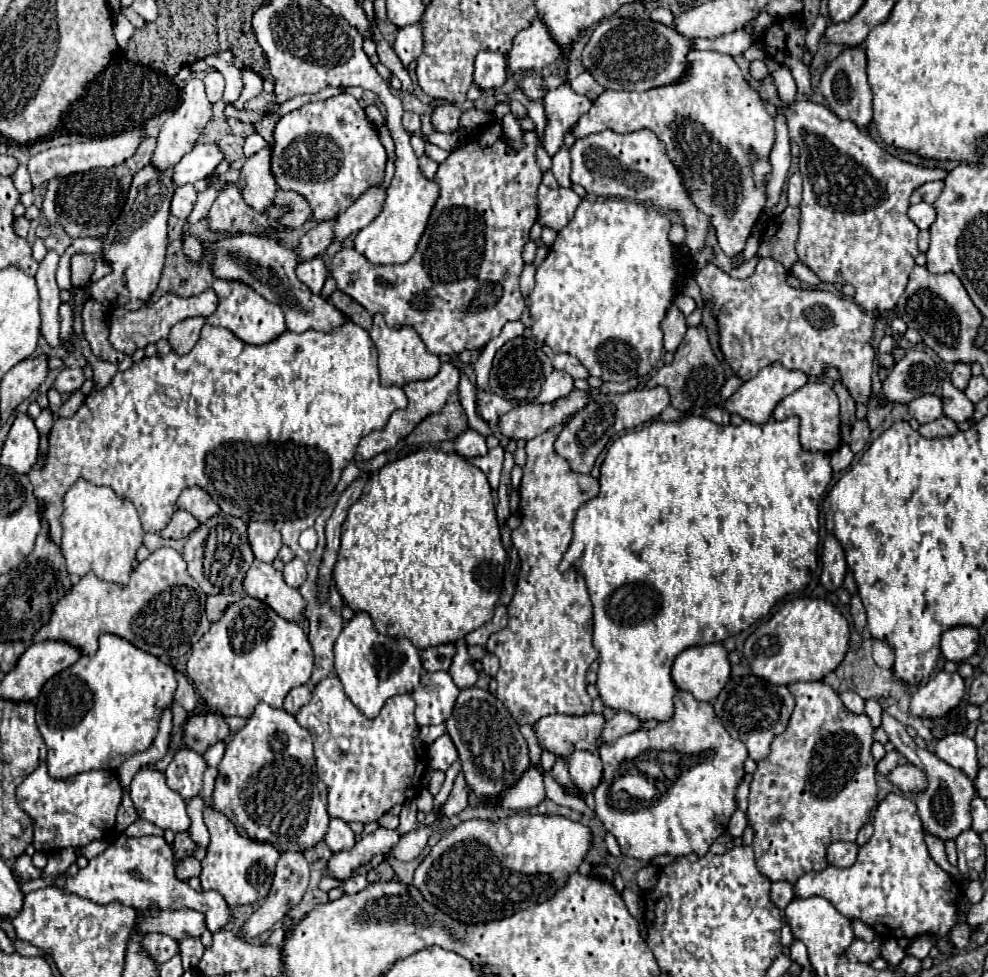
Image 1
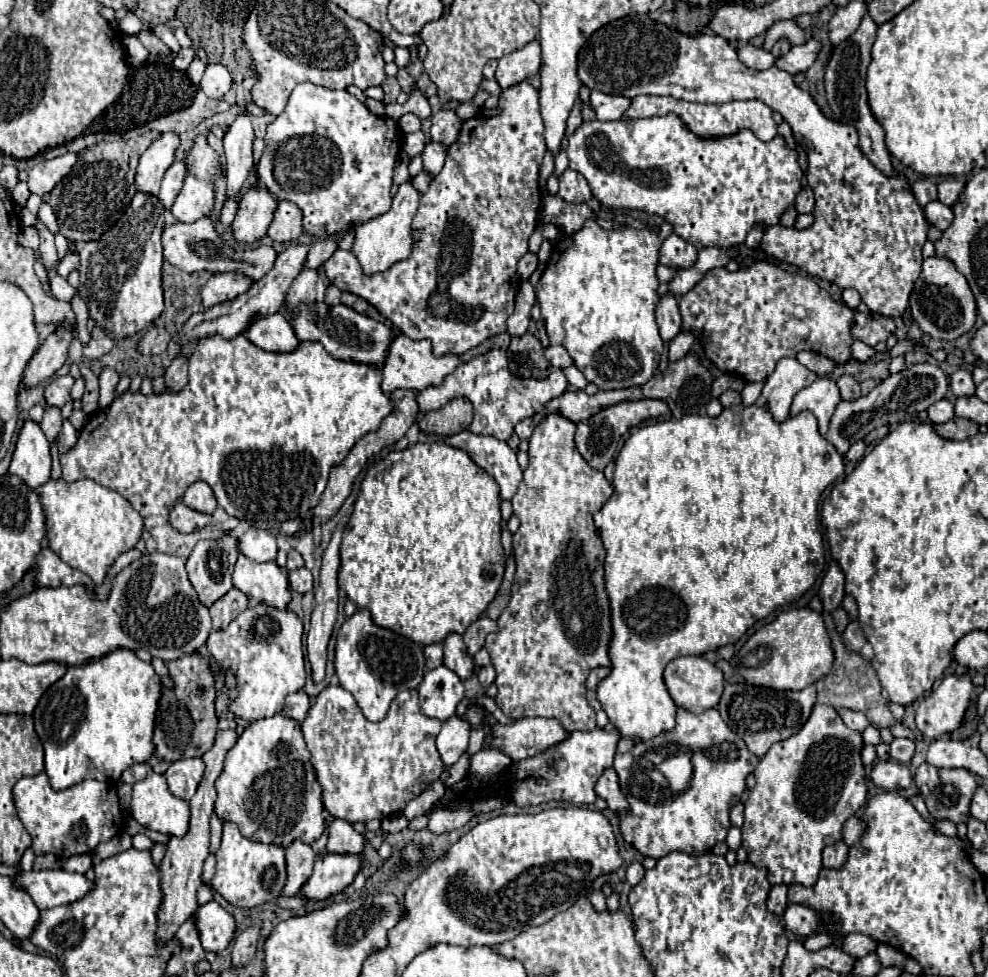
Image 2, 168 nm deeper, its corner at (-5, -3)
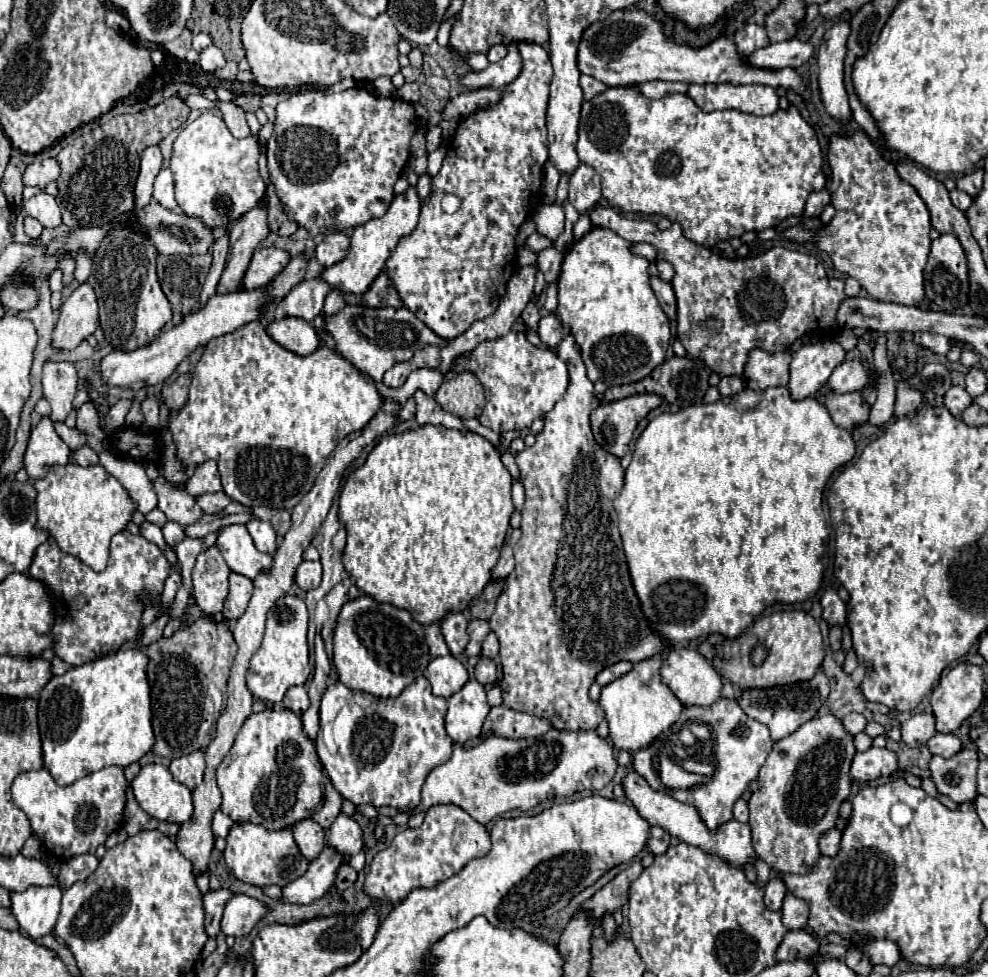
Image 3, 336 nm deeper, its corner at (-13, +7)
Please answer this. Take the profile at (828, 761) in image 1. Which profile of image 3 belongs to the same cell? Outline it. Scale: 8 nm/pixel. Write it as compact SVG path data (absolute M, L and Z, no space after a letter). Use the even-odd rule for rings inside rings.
M833 714L813 718L775 742L759 772L759 788L749 798L753 850L773 872L807 874L813 870L821 856L819 838L835 826L839 806L851 792L849 770L855 752L853 734Z

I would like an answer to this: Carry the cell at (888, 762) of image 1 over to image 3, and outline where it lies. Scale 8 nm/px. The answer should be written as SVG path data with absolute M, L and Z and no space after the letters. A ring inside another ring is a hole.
M915 714L907 722L901 724L901 740L909 748L921 748L929 738L935 736L935 720L933 714Z

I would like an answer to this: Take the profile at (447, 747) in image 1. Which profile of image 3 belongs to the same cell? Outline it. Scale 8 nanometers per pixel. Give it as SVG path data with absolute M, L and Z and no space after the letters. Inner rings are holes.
M469 680L457 694L449 698L449 712L445 716L445 730L455 742L477 738L489 714L485 690L477 680Z

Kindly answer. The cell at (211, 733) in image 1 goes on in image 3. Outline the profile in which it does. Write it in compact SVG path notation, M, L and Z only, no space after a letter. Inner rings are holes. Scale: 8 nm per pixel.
M197 620L189 628L175 632L171 638L159 638L157 642L147 646L147 656L149 656L147 672L149 672L149 684L153 696L153 730L157 738L153 746L155 754L167 758L179 758L193 750L207 748L207 744L213 740L213 728L221 712L219 704L209 696L209 684L215 684L217 690L225 690L235 654L237 654L237 644L227 624L225 622L215 624L211 620Z

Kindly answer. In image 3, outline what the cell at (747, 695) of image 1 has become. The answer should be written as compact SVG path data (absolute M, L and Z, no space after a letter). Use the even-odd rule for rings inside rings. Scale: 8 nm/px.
M819 670L807 682L795 682L795 684L773 686L773 688L745 688L737 698L737 704L743 708L743 712L749 718L765 724L771 730L773 740L781 740L791 732L795 732L801 724L813 720L819 708L823 706L823 702L827 700L827 696L829 696L829 680L823 674L823 670Z

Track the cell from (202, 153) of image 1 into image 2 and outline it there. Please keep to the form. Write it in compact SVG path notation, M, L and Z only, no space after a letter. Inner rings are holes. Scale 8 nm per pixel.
M175 162L169 166L169 170L163 176L161 188L159 188L159 202L165 206L165 210L171 208L173 198L179 194L181 186L183 186L183 176L185 176L185 164L183 162Z

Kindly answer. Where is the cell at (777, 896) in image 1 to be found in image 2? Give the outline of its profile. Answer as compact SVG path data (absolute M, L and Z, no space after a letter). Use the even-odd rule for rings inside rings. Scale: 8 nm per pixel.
M773 886L769 890L769 898L767 898L767 910L777 914L777 916L783 916L787 908L787 886Z

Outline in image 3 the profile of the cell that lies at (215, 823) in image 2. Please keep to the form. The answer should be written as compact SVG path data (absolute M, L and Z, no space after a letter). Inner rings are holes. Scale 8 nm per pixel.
M217 812L217 814L213 816L213 834L215 834L217 838L225 838L231 826L233 826L233 820L231 820L227 814Z

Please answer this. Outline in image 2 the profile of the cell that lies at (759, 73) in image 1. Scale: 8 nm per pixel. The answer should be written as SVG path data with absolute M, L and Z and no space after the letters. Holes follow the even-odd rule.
M743 44L737 48L737 56L741 58L741 62L753 70L767 70L775 64L775 58L771 52L757 48L753 44Z

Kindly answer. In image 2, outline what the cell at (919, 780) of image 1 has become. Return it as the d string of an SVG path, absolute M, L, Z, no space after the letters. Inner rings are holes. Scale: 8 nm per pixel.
M877 760L871 770L871 782L885 790L903 790L911 784L911 772L905 764L897 764L893 760Z

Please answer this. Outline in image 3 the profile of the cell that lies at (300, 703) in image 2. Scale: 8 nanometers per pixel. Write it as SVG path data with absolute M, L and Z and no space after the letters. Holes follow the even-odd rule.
M293 686L293 688L289 688L289 692L283 698L283 706L301 716L309 708L307 688L305 686Z

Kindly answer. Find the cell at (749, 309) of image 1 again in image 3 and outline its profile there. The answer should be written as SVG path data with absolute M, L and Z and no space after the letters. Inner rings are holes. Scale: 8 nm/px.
M595 206L591 210L593 226L605 226L619 234L629 242L649 242L657 248L659 258L667 260L675 268L673 290L677 296L677 338L683 342L687 352L695 358L705 360L705 364L717 372L719 376L741 376L745 372L745 364L749 360L749 352L761 348L767 354L779 352L783 346L793 344L805 334L821 334L833 338L837 334L837 310L845 296L845 282L837 278L827 278L825 268L807 254L797 250L787 250L783 246L775 246L761 256L733 260L715 256L709 248L693 244L683 236L681 224L673 222L669 230L659 230L653 222L635 220L621 216L611 206Z

